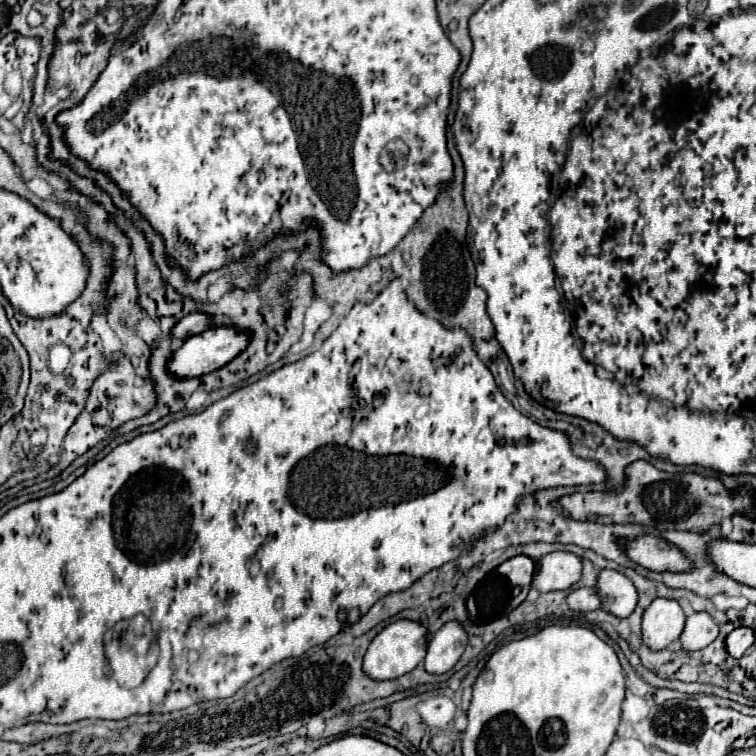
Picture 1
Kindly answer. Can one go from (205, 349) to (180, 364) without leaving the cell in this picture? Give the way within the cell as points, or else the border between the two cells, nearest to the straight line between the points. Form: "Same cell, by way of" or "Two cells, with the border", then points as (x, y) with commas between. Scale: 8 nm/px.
Same cell, by way of (195, 356)

